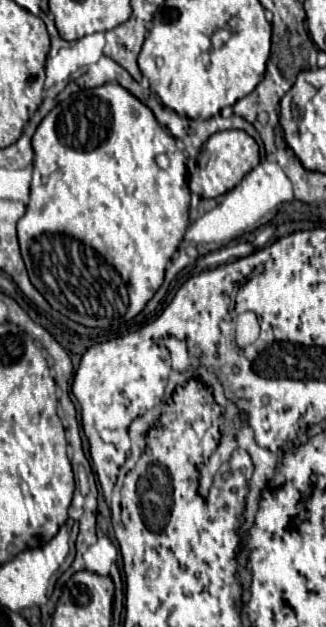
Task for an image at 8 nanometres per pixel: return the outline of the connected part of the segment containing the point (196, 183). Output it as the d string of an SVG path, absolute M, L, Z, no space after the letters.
M241 129L217 131L209 137L197 157L197 171L189 179L189 189L201 197L219 197L231 191L251 169L259 165L259 145L257 141Z

